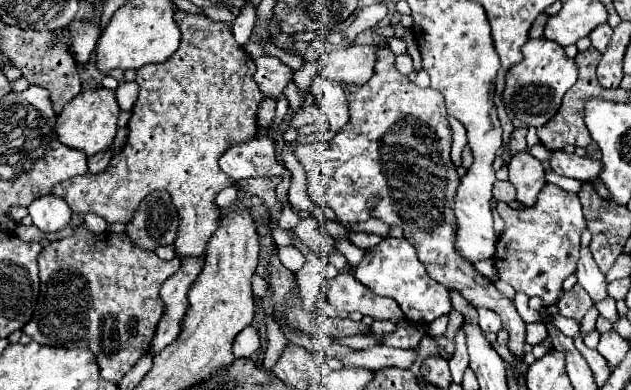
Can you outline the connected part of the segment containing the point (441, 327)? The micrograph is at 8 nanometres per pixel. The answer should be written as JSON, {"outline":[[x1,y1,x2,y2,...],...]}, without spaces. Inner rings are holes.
{"outline":[[441,316,441,320,435,320,435,322,431,322,429,326,427,326,427,334,429,336,433,336,433,338,437,338,439,334,445,334,447,332,447,324,449,324,449,316]]}

